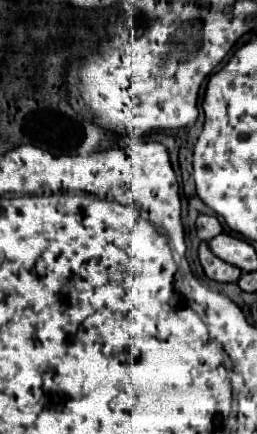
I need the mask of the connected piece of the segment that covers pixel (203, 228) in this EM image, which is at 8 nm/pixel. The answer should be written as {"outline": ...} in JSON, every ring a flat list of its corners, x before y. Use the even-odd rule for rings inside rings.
{"outline":[[200,215,196,221,196,227,198,227,198,237,204,241,210,241,218,233,222,233,222,223,214,215]]}

